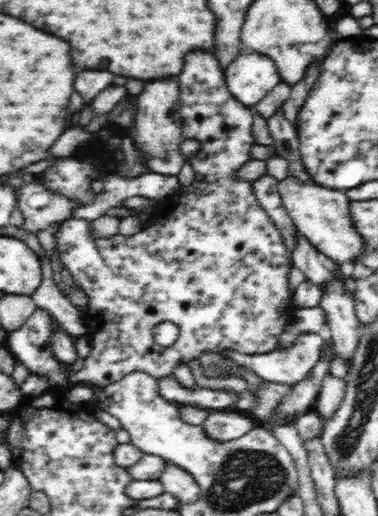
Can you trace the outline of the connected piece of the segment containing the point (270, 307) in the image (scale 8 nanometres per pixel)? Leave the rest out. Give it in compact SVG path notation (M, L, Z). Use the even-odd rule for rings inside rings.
M196 49L194 53L186 55L184 61L184 69L177 75L180 88L179 97L179 114L182 122L183 138L198 140L201 148L199 152L189 160L194 172L194 182L186 187L182 187L167 203L167 213L176 219L158 219L156 223L148 221L144 229L140 229L138 233L126 237L125 235L112 235L112 237L93 237L91 229L89 229L90 221L88 219L66 219L59 226L57 234L54 235L60 260L67 272L71 273L75 284L80 286L86 296L88 296L88 308L83 311L84 323L87 327L89 335L90 353L84 358L82 369L77 372L71 372L66 379L64 385L56 385L55 387L70 387L74 384L86 383L94 387L103 388L104 386L120 381L125 375L135 371L142 371L151 375L153 378L161 378L172 375L174 367L179 363L188 364L192 359L200 358L204 352L225 352L232 350L244 354L263 354L270 353L277 349L279 337L282 335L286 323L292 315L295 308L291 299L290 288L288 288L288 275L291 268L291 253L288 252L284 238L282 238L277 225L270 219L266 210L259 204L256 196L253 194L252 184L250 181L240 181L237 179L237 171L246 163L252 160L250 157L250 147L255 144L254 135L252 134L252 125L254 123L253 110L238 101L227 88L225 82L225 71L220 68L220 64L208 51ZM162 321L170 321L178 326L178 339L170 345L170 347L158 346L153 341L153 329L162 323Z

